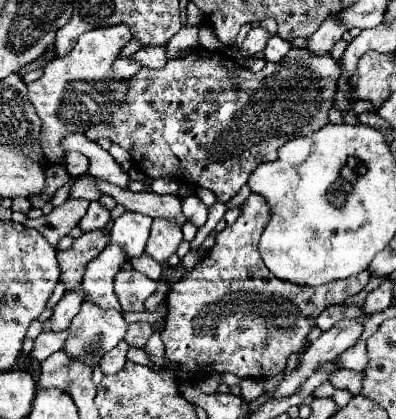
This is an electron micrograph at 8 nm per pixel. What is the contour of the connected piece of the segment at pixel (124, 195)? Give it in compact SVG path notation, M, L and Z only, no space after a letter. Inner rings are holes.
M92 178L96 188L102 194L112 196L120 206L124 206L130 212L140 212L150 218L166 218L176 220L180 226L186 222L182 214L182 200L178 196L160 196L154 192L132 192L128 188L118 188L106 180Z

